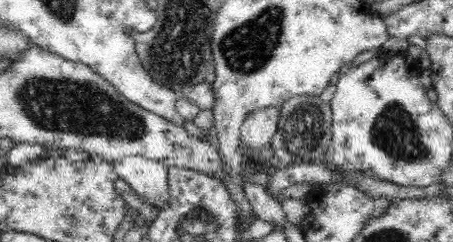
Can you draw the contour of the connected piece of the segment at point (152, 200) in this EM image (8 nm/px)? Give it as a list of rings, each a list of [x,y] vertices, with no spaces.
[[[133,155],[117,160],[114,170],[118,177],[131,186],[131,189],[144,197],[158,212],[169,203],[168,167],[166,162]]]

